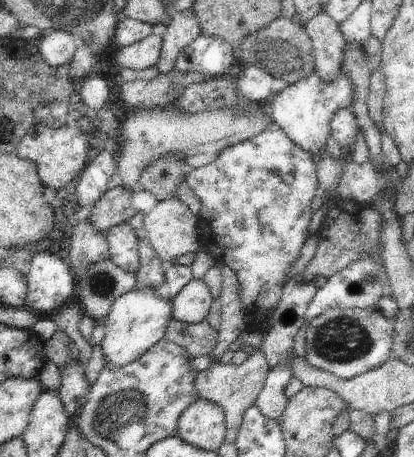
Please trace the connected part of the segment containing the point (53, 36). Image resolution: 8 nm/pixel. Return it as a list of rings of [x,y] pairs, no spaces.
[[[44,31],[37,40],[39,54],[53,68],[70,64],[79,46],[77,37],[65,31]]]

